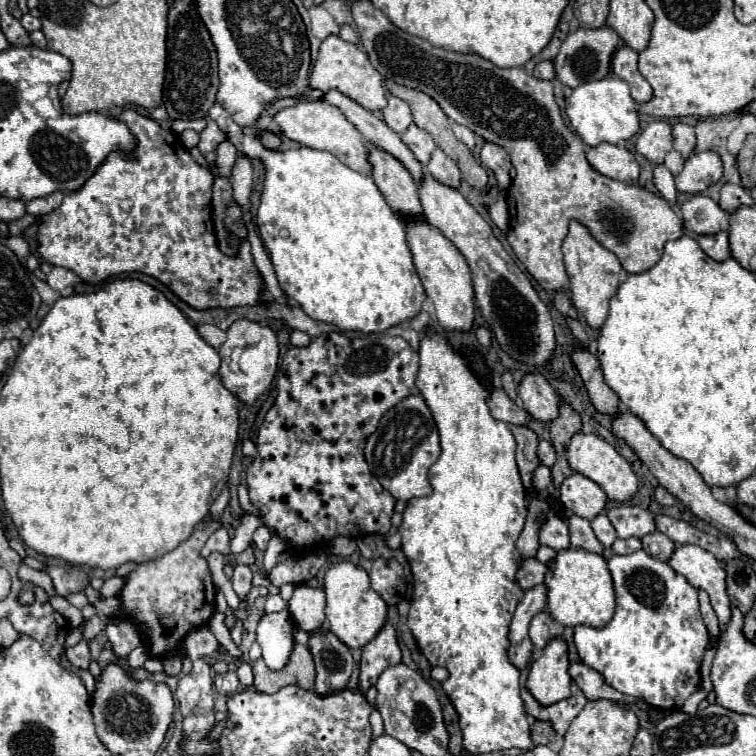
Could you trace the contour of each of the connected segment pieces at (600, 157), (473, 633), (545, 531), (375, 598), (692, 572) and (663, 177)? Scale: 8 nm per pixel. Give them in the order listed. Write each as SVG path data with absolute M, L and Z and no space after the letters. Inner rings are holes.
M599 143L597 147L589 147L587 161L601 175L611 177L615 181L629 183L639 177L639 165L637 165L633 153L623 147L611 145L611 143Z
M427 333L421 339L419 357L417 387L435 417L441 437L441 455L429 469L433 493L429 497L409 499L399 527L403 537L401 551L409 559L415 579L407 625L427 661L449 671L449 677L443 681L443 689L459 715L463 747L471 755L511 747L527 751L533 747L533 741L519 693L519 669L507 655L509 623L519 599L525 593L515 579L521 565L521 553L517 551L515 541L527 515L525 489L515 463L515 439L507 423L491 417L487 407L487 391L469 371L465 359L449 347L445 337Z
M549 517L547 523L543 525L541 533L539 533L539 539L541 539L541 545L553 547L557 551L567 549L571 545L569 543L569 525L567 525L567 521L563 521L559 517Z
M341 561L337 565L331 565L325 571L325 585L323 585L325 597L327 597L327 629L337 635L347 647L361 649L379 633L379 629L387 621L387 605L385 601L371 589L369 575L361 567L357 567L351 561Z
M681 545L671 555L669 565L687 577L687 581L693 587L705 589L711 597L711 605L719 619L719 637L723 635L729 619L731 619L731 599L727 595L727 583L725 583L725 569L721 561L715 559L713 553L697 547L697 545Z
M657 165L655 167L655 179L653 179L655 187L661 191L663 199L669 203L669 205L675 205L677 203L677 189L675 189L675 181L673 181L673 175L669 173L669 169L665 165Z

